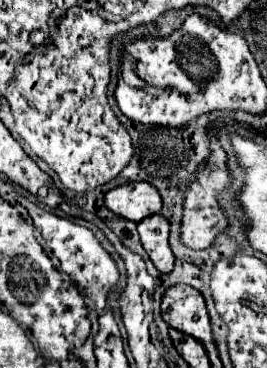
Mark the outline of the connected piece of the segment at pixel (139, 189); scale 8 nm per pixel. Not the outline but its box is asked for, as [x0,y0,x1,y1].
[104,182,162,222]

